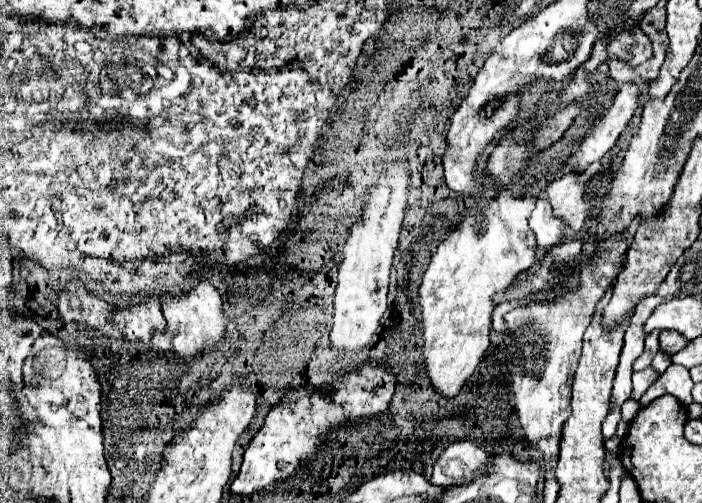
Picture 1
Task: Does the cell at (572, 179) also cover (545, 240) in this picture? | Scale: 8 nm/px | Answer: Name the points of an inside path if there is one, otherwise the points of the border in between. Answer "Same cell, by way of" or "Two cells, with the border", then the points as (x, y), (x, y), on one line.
Two cells, with the border (546, 196), (547, 199), (550, 201), (550, 204), (552, 205), (553, 213), (556, 215), (556, 218), (563, 220), (569, 227)

